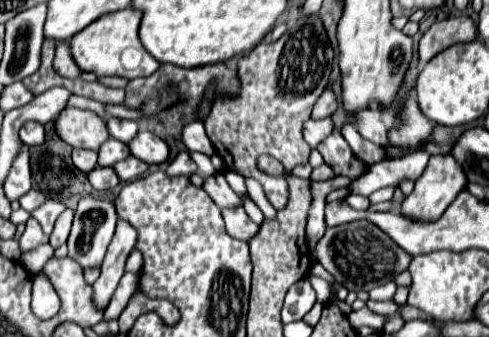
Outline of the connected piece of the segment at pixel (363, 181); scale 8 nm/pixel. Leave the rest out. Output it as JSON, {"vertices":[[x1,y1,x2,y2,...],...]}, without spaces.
{"vertices":[[419,150,401,160,383,160,383,162,373,164,369,172,353,180,349,190,353,194,369,196,379,188,387,188,387,186,397,188,403,180,415,182,423,174,423,170,425,170,425,152]]}

